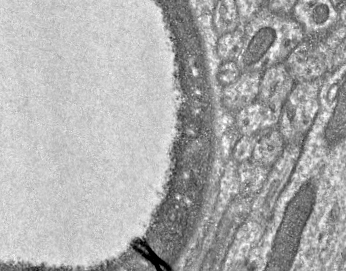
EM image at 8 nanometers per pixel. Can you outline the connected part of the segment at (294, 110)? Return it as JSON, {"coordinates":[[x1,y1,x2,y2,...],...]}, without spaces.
{"coordinates":[[321,80,295,83,283,104,278,123,285,144,302,143,319,111]]}

